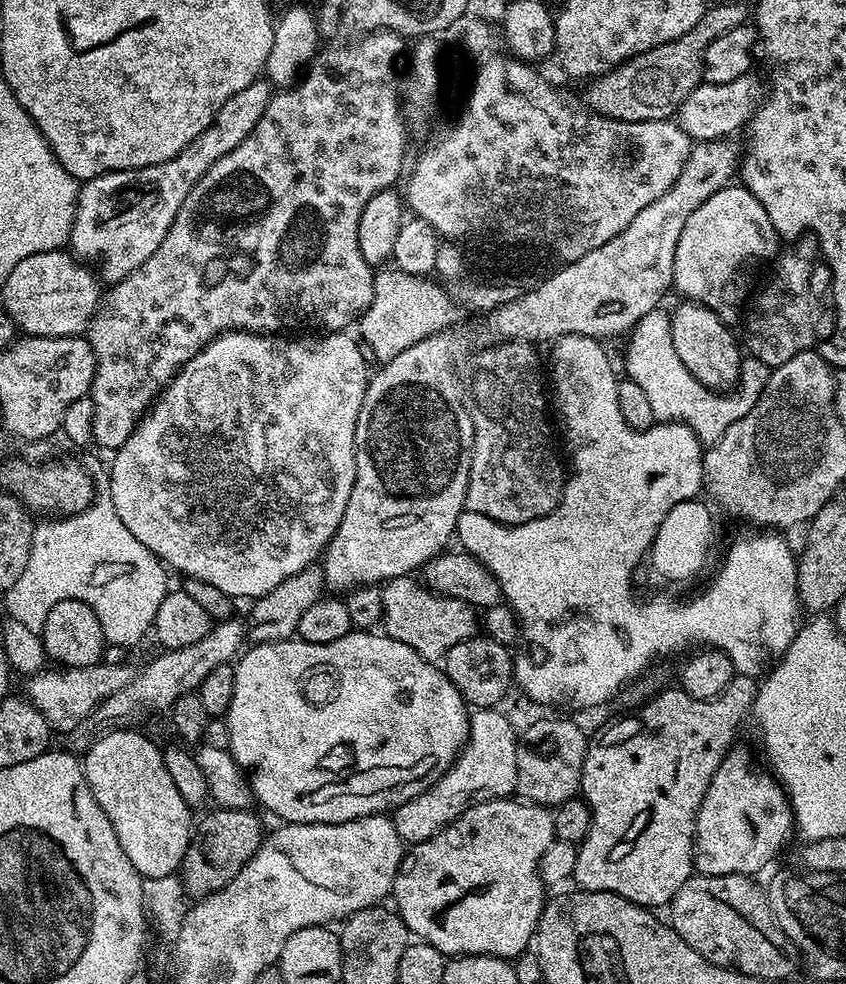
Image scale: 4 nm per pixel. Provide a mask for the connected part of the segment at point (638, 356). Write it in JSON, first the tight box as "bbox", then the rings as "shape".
{"bbox":[624,307,770,445],"shape":[[[663,307],[650,310],[650,314],[640,319],[627,337],[628,353],[624,356],[627,379],[638,382],[646,393],[657,421],[685,424],[694,430],[701,445],[715,444],[726,430],[730,430],[730,426],[734,426],[734,422],[738,422],[738,418],[746,418],[746,414],[750,414],[762,390],[766,390],[770,370],[766,362],[748,358],[741,363],[740,378],[731,394],[721,394],[702,386],[674,351],[674,341],[670,338],[670,315],[664,311]]]}

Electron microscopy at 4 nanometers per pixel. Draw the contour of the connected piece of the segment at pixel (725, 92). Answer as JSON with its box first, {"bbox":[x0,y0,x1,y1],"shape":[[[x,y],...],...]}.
{"bbox":[678,74,766,142],"shape":[[[756,74],[734,78],[734,82],[710,84],[702,82],[682,102],[678,113],[678,123],[682,131],[694,142],[702,140],[722,140],[735,137],[735,132],[745,127],[766,96],[765,85],[760,85]]]}

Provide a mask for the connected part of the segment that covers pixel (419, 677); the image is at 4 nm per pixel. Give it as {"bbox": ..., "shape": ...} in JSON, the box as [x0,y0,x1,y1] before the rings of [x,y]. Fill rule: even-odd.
{"bbox":[226,630,470,824],"shape":[[[353,630],[335,642],[315,644],[299,638],[275,640],[269,644],[253,643],[235,661],[234,698],[228,707],[226,717],[229,746],[228,751],[236,760],[240,769],[250,770],[250,783],[253,797],[264,808],[269,808],[281,821],[289,824],[337,824],[350,822],[363,816],[379,816],[391,813],[398,806],[410,802],[410,798],[418,798],[444,771],[456,761],[461,748],[468,740],[468,722],[470,709],[464,703],[462,694],[450,682],[443,667],[431,660],[424,660],[406,642],[398,642],[387,634],[379,634],[372,630]]]}

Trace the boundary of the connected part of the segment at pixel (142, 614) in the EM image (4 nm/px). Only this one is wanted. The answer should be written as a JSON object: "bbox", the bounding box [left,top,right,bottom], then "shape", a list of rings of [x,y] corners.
{"bbox":[3,494,170,648],"shape":[[[107,494],[97,495],[89,508],[73,516],[45,520],[48,520],[45,524],[37,523],[32,529],[30,562],[26,562],[22,578],[3,593],[7,615],[22,622],[26,630],[43,633],[49,608],[58,606],[58,602],[81,600],[94,610],[107,643],[133,648],[151,631],[157,608],[170,590],[165,565],[153,552],[146,550],[146,546],[142,546],[126,526],[122,526],[122,518],[118,518],[118,510],[114,510],[114,502]]]}

